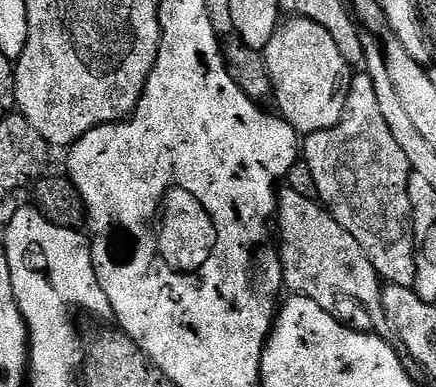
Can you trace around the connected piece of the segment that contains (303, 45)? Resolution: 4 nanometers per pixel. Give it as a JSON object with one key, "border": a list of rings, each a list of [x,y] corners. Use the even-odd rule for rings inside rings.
{"border":[[[288,17],[280,21],[273,32],[273,40],[269,40],[261,53],[269,68],[273,102],[279,105],[278,113],[300,136],[336,126],[345,112],[353,70],[325,28],[308,18]]]}

